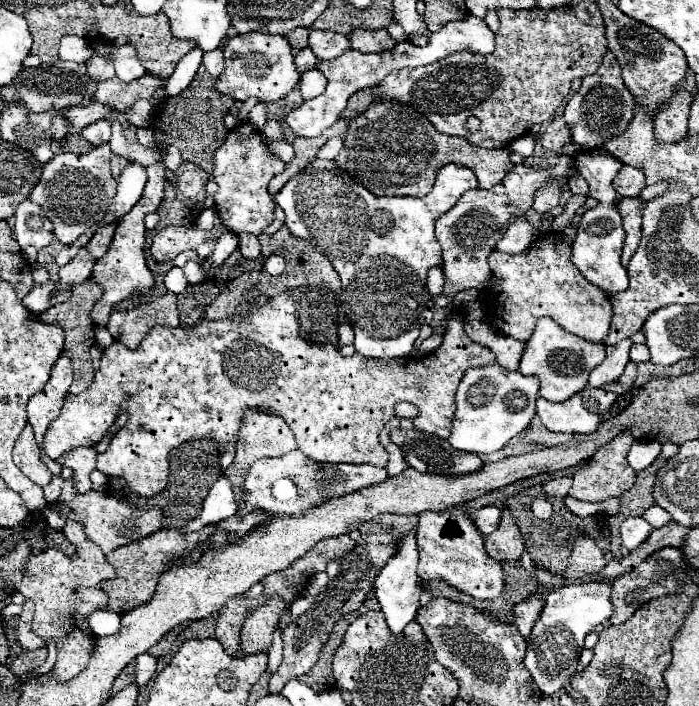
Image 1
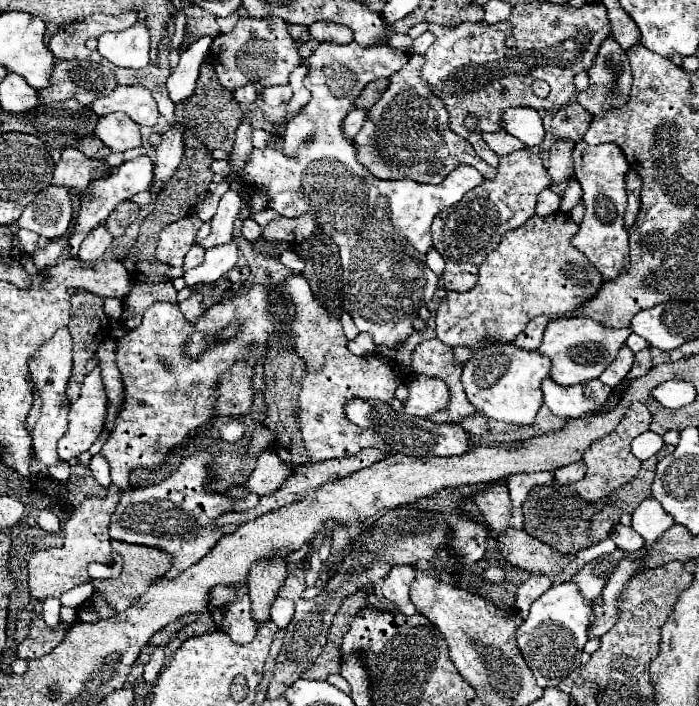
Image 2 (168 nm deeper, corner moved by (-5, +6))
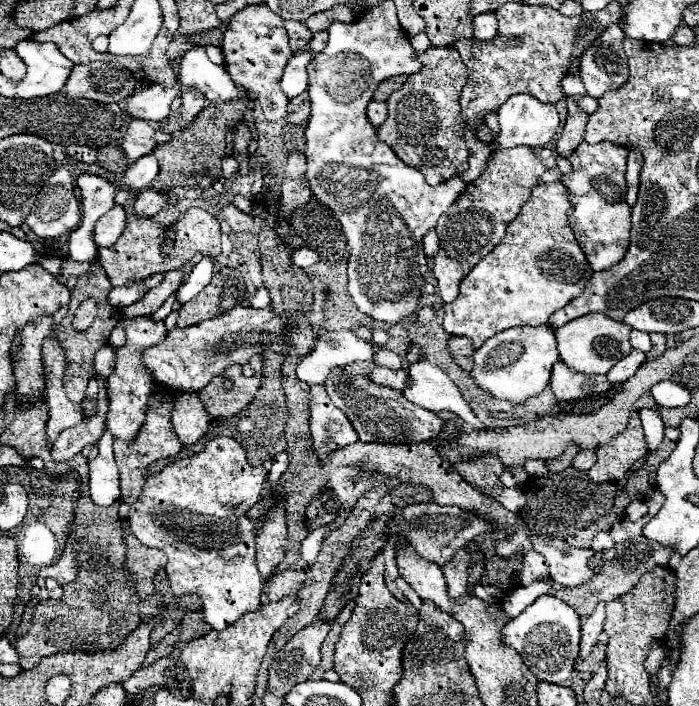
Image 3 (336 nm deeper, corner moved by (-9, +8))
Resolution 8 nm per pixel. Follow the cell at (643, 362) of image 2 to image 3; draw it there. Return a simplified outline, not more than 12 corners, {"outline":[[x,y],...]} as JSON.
{"outline":[[651,333],[653,349],[647,353],[655,359],[665,353],[665,335]]}

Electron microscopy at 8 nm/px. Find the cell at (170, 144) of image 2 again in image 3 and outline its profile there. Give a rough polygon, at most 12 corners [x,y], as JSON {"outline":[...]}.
{"outline":[[197,91],[181,95],[181,121],[189,127],[193,117],[205,107],[207,99]]}

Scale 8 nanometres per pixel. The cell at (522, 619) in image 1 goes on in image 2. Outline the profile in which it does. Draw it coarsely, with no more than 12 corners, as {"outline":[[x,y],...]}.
{"outline":[[531,575],[515,597],[521,619],[527,619],[529,607],[551,587],[551,579]]}

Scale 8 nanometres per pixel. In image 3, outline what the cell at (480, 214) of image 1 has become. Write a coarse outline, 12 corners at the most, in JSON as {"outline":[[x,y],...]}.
{"outline":[[531,147],[493,151],[437,221],[433,275],[459,281],[503,239],[545,167]]}

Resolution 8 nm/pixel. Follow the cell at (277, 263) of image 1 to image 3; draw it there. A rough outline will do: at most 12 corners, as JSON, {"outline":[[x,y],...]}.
{"outline":[[303,247],[295,251],[295,263],[309,267],[319,261],[319,253]]}

